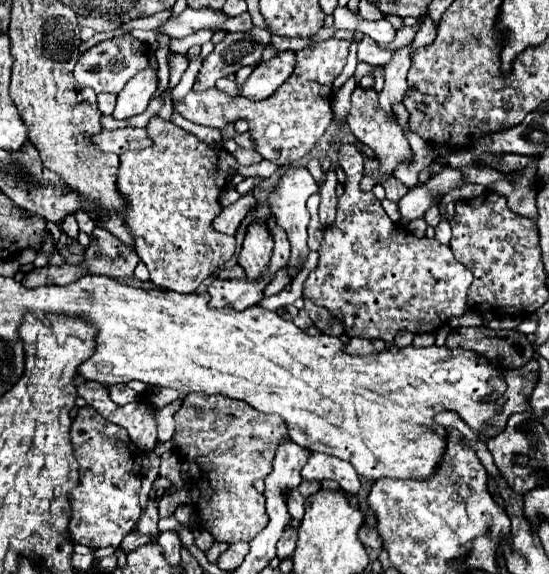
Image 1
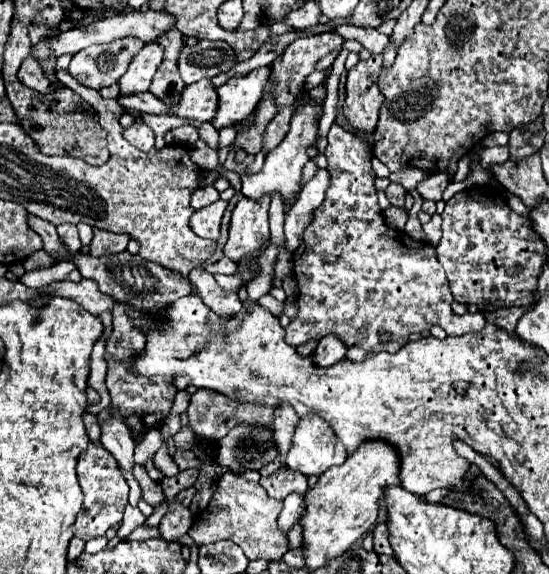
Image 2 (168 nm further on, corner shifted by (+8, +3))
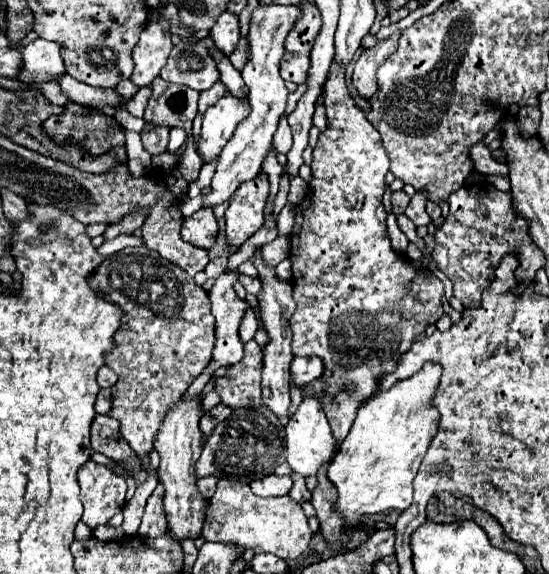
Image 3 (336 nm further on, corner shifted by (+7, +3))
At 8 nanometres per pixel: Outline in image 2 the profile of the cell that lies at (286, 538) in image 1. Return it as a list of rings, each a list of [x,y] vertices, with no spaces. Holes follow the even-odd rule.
[[[291,493],[285,501],[283,501],[283,511],[279,515],[279,529],[283,533],[289,533],[293,529],[293,525],[299,521],[303,513],[303,495]]]

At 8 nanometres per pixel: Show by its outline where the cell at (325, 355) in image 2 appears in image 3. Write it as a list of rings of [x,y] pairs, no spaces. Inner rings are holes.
[[[294,357],[290,367],[290,377],[298,389],[304,389],[308,383],[318,379],[322,371],[324,371],[324,365],[318,357]]]

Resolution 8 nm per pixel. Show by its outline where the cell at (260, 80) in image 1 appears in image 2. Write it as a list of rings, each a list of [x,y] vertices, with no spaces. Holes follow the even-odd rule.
[[[259,67],[245,77],[233,77],[219,87],[219,109],[211,121],[215,129],[243,121],[251,111],[255,111],[263,87],[271,75],[271,67]]]

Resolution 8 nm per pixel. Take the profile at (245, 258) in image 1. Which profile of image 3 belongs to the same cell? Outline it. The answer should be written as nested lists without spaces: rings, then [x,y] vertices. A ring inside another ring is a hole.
[[[260,171],[256,179],[240,183],[226,209],[226,237],[230,245],[240,247],[264,223],[264,205],[268,199],[268,175]]]

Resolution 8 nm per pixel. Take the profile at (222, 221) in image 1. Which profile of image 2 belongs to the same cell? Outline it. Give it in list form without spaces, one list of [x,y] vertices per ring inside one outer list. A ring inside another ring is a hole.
[[[219,199],[199,211],[193,213],[191,217],[191,229],[199,235],[199,237],[207,237],[207,239],[219,239],[219,229],[221,229],[221,217],[227,209],[227,201]]]

